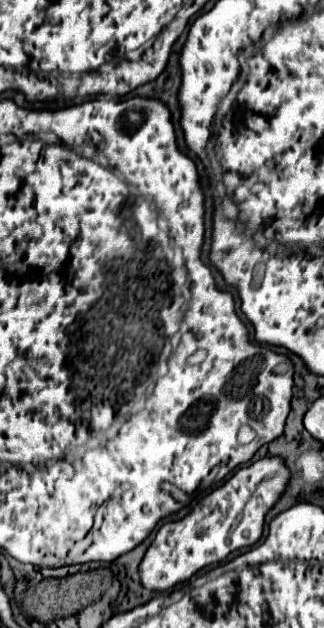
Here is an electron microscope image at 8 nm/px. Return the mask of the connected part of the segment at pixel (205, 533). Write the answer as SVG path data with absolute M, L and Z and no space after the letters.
M266 456L240 468L220 488L198 500L192 510L174 522L166 522L156 532L140 566L140 586L150 592L165 592L188 582L200 568L222 562L230 552L252 546L260 540L264 516L286 492L292 474L282 456Z

